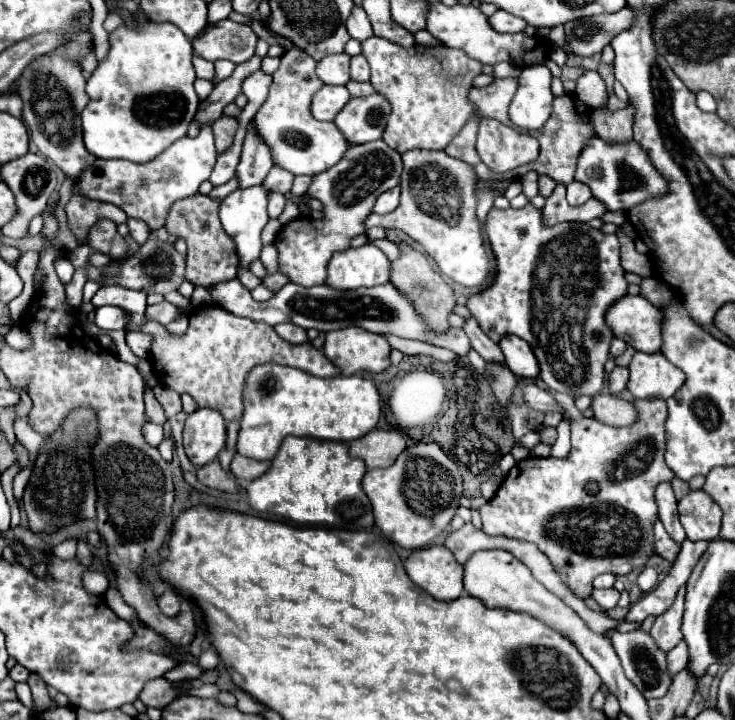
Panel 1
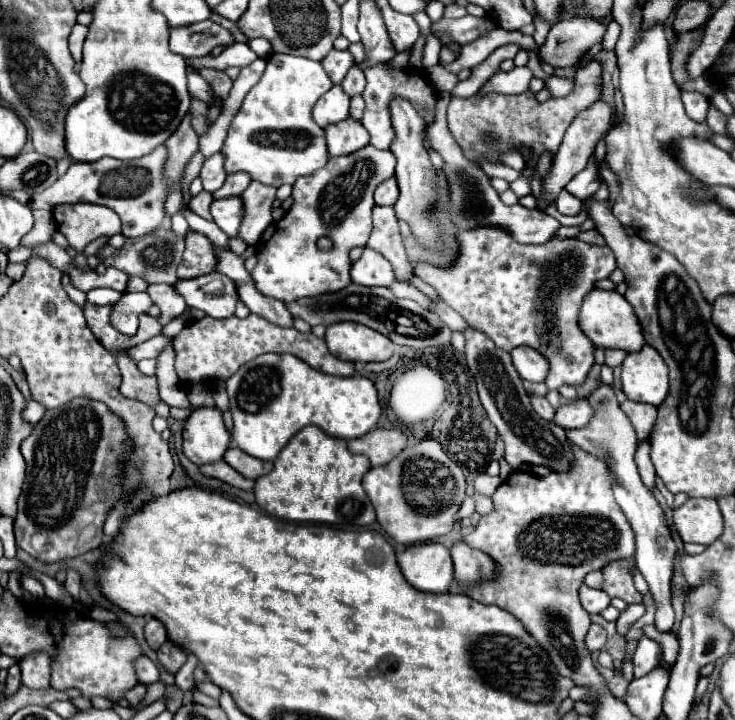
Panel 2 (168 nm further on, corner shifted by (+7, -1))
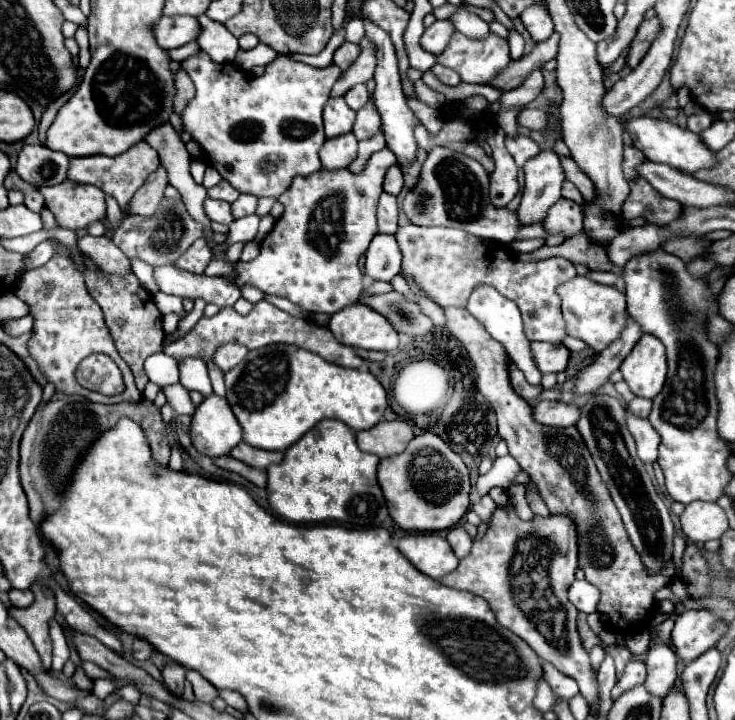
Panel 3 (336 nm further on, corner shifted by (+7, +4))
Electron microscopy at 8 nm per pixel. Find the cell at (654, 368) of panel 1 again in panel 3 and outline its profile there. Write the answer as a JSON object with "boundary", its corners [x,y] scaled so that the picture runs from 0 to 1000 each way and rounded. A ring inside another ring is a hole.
{"boundary":[[[876,464],[860,489],[849,497],[844,517],[863,550],[887,556],[906,528],[903,478],[893,467]]]}

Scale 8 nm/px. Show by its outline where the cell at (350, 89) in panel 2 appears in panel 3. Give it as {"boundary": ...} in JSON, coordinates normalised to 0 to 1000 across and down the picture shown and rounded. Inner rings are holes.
{"boundary":[[[484,117],[484,122],[476,122],[471,131],[468,131],[468,139],[471,144],[479,150],[479,153],[490,153],[498,139],[501,139],[501,125],[495,117]]]}

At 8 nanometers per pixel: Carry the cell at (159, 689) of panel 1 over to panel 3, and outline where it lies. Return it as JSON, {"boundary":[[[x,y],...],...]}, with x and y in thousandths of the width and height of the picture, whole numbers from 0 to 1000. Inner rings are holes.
{"boundary":[[[136,942],[136,944],[131,944],[128,947],[128,964],[136,969],[136,972],[141,972],[147,964],[152,964],[158,958],[158,950],[155,950],[155,944],[150,944],[150,942]]]}

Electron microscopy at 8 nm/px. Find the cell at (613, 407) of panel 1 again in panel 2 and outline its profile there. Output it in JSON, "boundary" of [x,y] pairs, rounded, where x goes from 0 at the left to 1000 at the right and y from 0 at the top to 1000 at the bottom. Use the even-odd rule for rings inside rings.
{"boundary":[[[784,554],[756,568],[754,588],[767,596],[784,596],[784,593],[795,593],[803,585],[803,579],[805,579],[805,565],[800,563],[800,557]]]}

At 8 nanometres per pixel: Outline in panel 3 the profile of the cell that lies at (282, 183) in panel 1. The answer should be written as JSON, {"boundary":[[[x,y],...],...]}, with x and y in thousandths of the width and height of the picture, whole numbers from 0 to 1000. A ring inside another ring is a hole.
{"boundary":[[[327,269],[327,275],[316,283],[316,297],[324,306],[324,303],[332,303],[337,297],[348,297],[348,289],[351,289],[351,272]]]}

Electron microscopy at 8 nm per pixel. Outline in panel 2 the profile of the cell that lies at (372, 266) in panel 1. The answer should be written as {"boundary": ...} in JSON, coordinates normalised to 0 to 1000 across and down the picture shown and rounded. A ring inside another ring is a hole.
{"boundary":[[[501,343],[495,346],[493,357],[479,368],[476,382],[479,382],[482,393],[498,396],[498,399],[509,399],[509,396],[531,399],[539,388],[539,385],[533,385],[531,363],[520,351],[501,346]]]}

